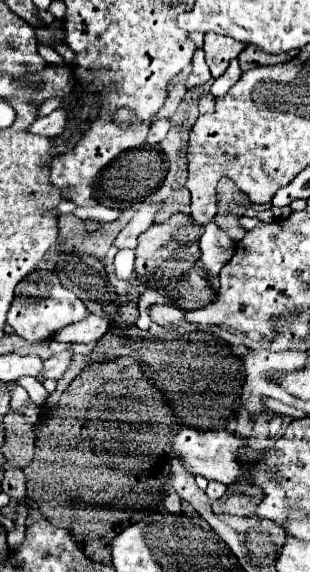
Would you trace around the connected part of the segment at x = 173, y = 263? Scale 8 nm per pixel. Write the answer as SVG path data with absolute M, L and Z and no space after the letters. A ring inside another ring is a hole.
M175 214L175 218L169 218L169 222L153 224L145 234L139 236L139 244L135 248L137 258L141 258L135 262L137 274L145 274L145 270L149 270L149 266L157 266L157 286L159 284L169 286L169 282L173 282L179 276L173 272L189 272L199 262L199 258L201 258L199 238L203 236L203 232L205 232L205 228L195 224L193 218L187 214ZM173 220L185 220L185 226L181 222L171 224Z

